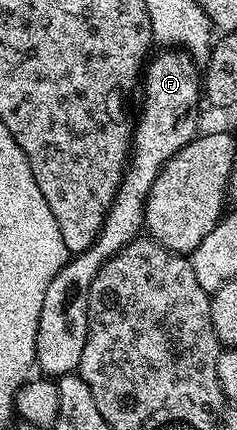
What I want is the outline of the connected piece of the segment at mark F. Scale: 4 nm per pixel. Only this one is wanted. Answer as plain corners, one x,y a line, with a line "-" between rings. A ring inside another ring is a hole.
184,49
159,51
148,60
143,72
145,96
141,99
141,115
139,111
133,128
129,162
111,209
103,221
103,229
87,250
76,252
63,269
51,277
51,285
47,285
47,293
43,293
43,309
39,313
39,329
35,337
35,357
36,366
42,367
46,376
71,375
80,368
83,345
87,345
91,281
95,281
99,269
115,252
142,234
147,193
151,193
155,177
159,177
166,161
175,157
183,145
199,134
197,110
203,104
203,91
199,86
198,64

